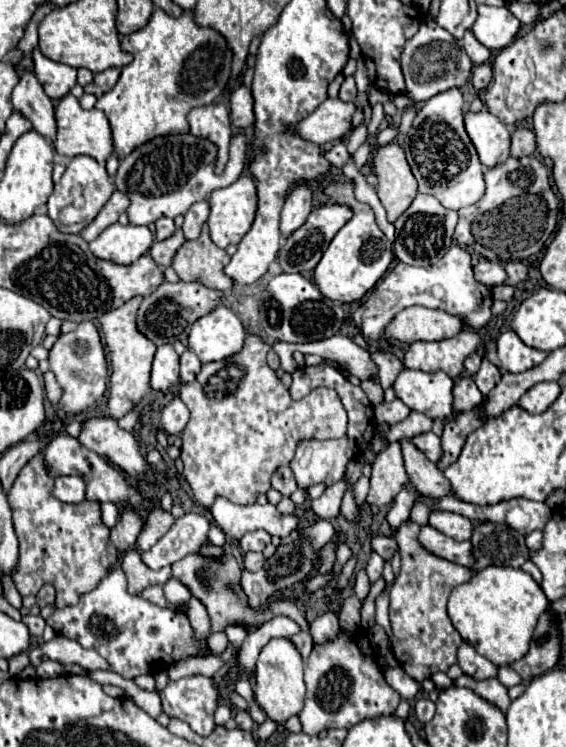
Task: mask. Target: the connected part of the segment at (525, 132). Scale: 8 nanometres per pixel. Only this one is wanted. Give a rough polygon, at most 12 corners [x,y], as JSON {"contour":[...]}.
{"contour":[[520,126],[512,132],[510,156],[536,152],[534,132]]}

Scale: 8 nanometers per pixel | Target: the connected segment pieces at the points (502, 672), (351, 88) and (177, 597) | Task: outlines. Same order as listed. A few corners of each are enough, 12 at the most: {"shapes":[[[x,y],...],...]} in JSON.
{"shapes":[[[510,666],[498,670],[498,680],[506,688],[520,684]],[[348,76],[340,88],[342,102],[356,100],[354,76]],[[174,578],[164,584],[170,604],[186,604],[188,588]]]}

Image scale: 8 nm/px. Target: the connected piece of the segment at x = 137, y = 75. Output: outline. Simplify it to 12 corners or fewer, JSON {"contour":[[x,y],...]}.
{"contour":[[154,8],[122,36],[134,60],[96,102],[120,158],[188,132],[232,50],[192,10]]}

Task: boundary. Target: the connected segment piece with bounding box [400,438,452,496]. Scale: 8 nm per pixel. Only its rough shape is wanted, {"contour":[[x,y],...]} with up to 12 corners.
{"contour":[[410,438],[400,440],[406,474],[426,496],[452,494],[440,468]]}

